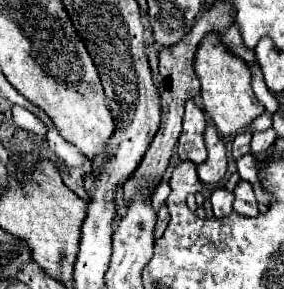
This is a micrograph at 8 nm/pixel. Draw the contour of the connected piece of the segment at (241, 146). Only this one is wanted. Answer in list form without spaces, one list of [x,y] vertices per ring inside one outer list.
[[[244,131],[239,133],[232,142],[232,156],[234,159],[239,159],[245,154],[250,152],[250,142],[252,138],[252,133],[249,131]]]

